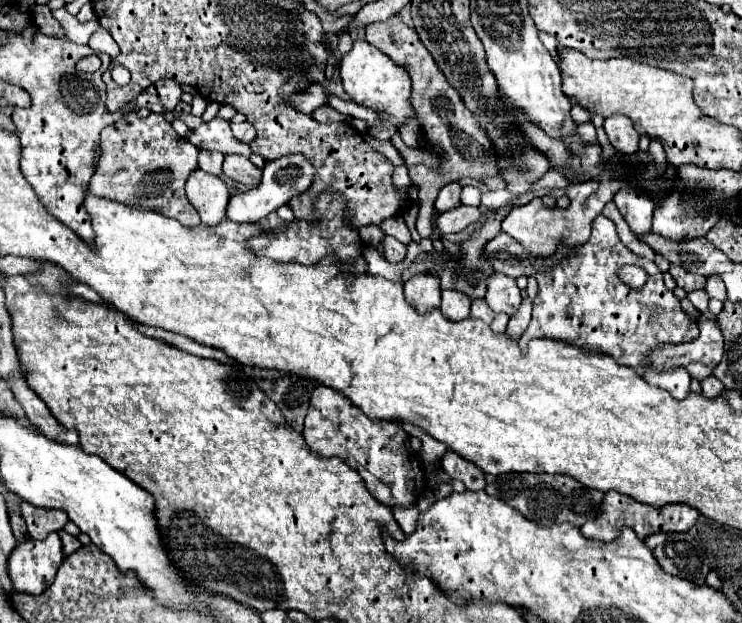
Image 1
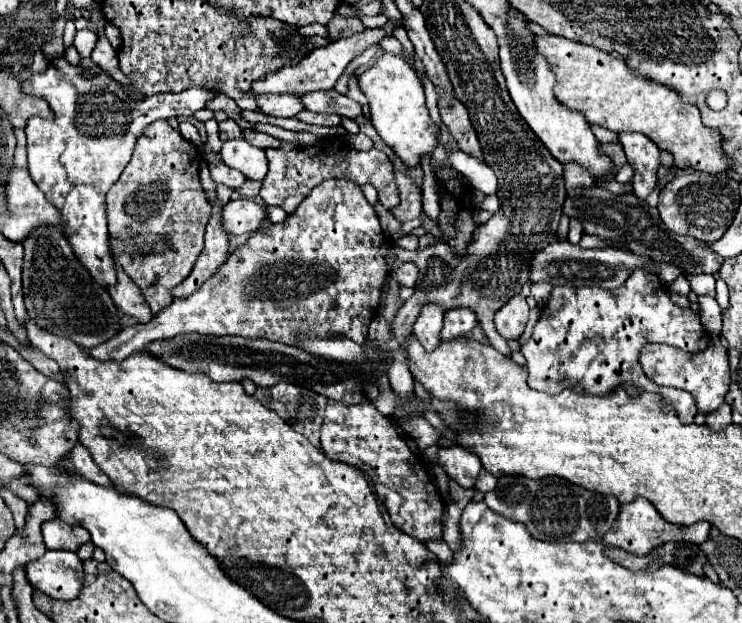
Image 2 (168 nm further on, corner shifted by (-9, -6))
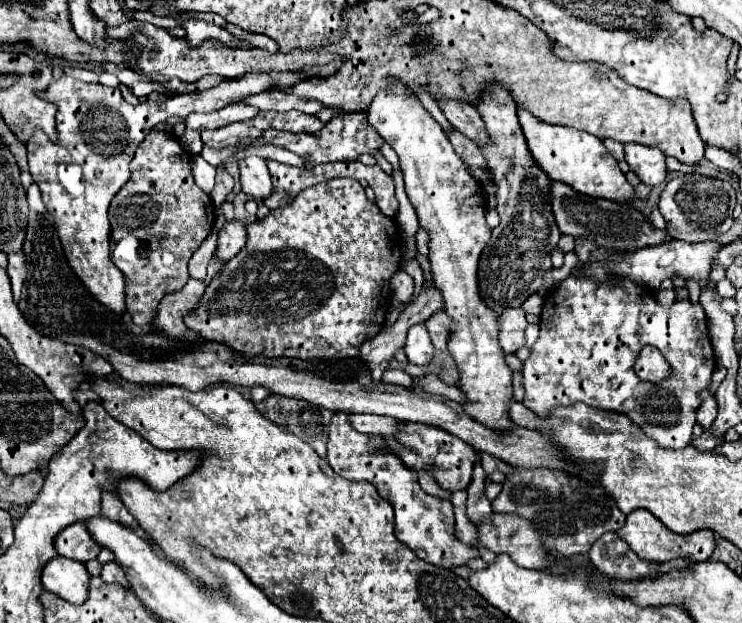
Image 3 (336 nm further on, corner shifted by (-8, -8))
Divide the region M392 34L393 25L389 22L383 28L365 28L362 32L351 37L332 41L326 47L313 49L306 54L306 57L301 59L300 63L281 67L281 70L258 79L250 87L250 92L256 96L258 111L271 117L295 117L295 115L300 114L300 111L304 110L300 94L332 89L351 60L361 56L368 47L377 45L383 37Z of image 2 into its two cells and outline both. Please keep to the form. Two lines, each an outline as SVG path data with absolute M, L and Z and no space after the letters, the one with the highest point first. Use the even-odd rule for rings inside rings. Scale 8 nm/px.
M386 23L383 28L365 28L362 32L356 33L351 37L332 41L326 47L313 49L306 57L301 59L300 63L292 64L292 66L281 67L281 70L272 72L266 77L253 82L250 87L250 92L253 95L263 94L304 94L311 91L332 89L339 77L341 77L344 69L348 66L351 60L357 56L361 56L363 51L367 50L372 45L377 45L383 37L393 34L393 25Z
M263 94L256 96L258 111L271 117L295 117L304 110L298 94Z

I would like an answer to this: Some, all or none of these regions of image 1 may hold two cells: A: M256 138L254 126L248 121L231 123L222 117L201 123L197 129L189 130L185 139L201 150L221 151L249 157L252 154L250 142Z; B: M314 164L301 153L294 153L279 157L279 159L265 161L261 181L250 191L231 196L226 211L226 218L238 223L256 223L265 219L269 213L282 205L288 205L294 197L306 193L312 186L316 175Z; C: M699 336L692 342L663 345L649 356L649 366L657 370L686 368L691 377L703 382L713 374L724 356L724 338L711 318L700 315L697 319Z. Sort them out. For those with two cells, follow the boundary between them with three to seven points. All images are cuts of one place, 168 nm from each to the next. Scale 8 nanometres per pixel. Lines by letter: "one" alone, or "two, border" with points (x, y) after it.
A: two, border (231, 123), (230, 130), (233, 136), (241, 142), (248, 144)
B: one
C: one

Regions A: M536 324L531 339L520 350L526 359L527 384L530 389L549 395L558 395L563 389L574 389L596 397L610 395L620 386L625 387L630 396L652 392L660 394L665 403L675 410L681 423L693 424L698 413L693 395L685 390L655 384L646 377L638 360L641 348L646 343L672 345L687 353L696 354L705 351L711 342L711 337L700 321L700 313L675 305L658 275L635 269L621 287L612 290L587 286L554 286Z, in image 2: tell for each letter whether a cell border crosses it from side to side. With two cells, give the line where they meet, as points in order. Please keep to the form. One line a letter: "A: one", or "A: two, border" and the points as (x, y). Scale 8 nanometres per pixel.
A: one

